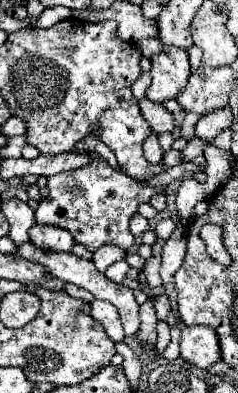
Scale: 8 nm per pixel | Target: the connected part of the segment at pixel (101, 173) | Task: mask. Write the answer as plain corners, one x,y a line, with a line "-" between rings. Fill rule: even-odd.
94,154
94,162
88,166
50,176
48,188
50,194
36,210
36,222
64,226
74,236
74,242
82,244
90,252
96,252
104,244
114,244
128,250
134,244
128,220
138,212
142,202
148,202
154,194
162,194
162,190
142,186
138,180
112,170
98,154

